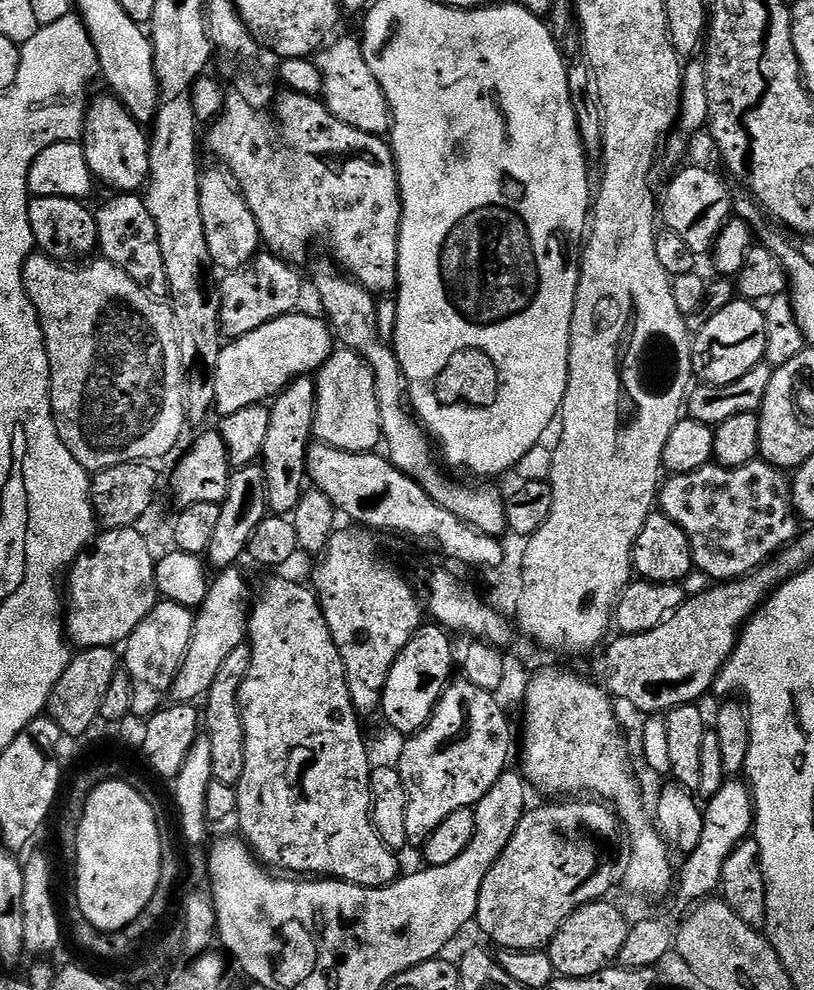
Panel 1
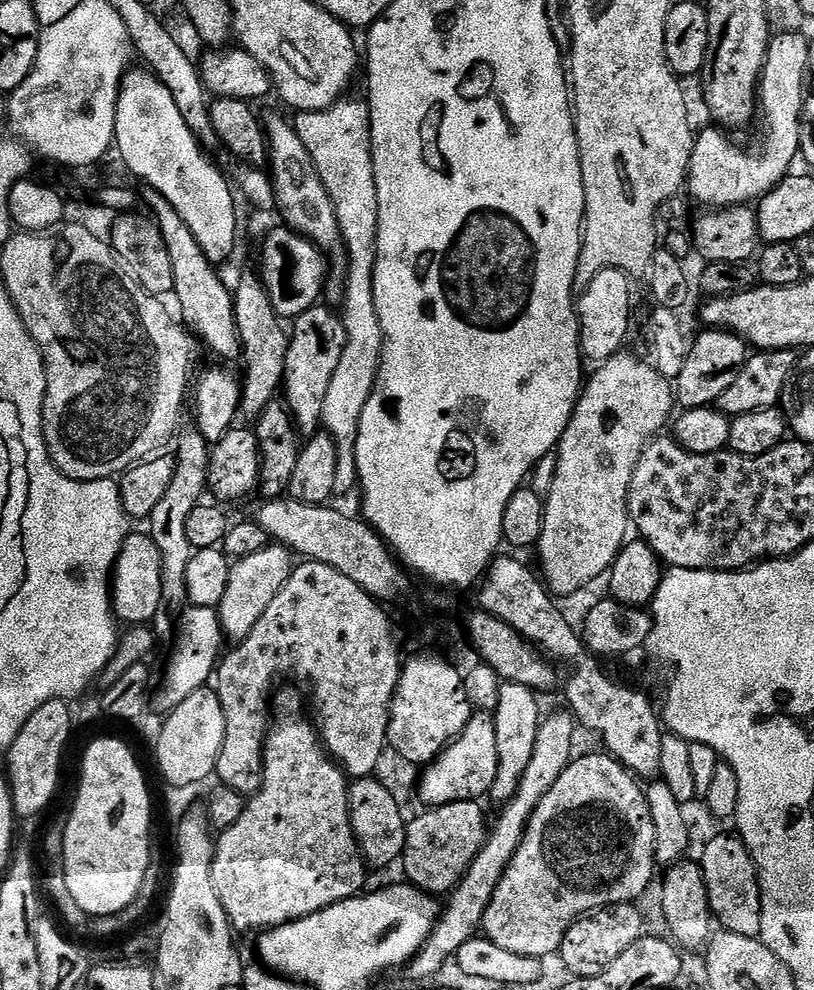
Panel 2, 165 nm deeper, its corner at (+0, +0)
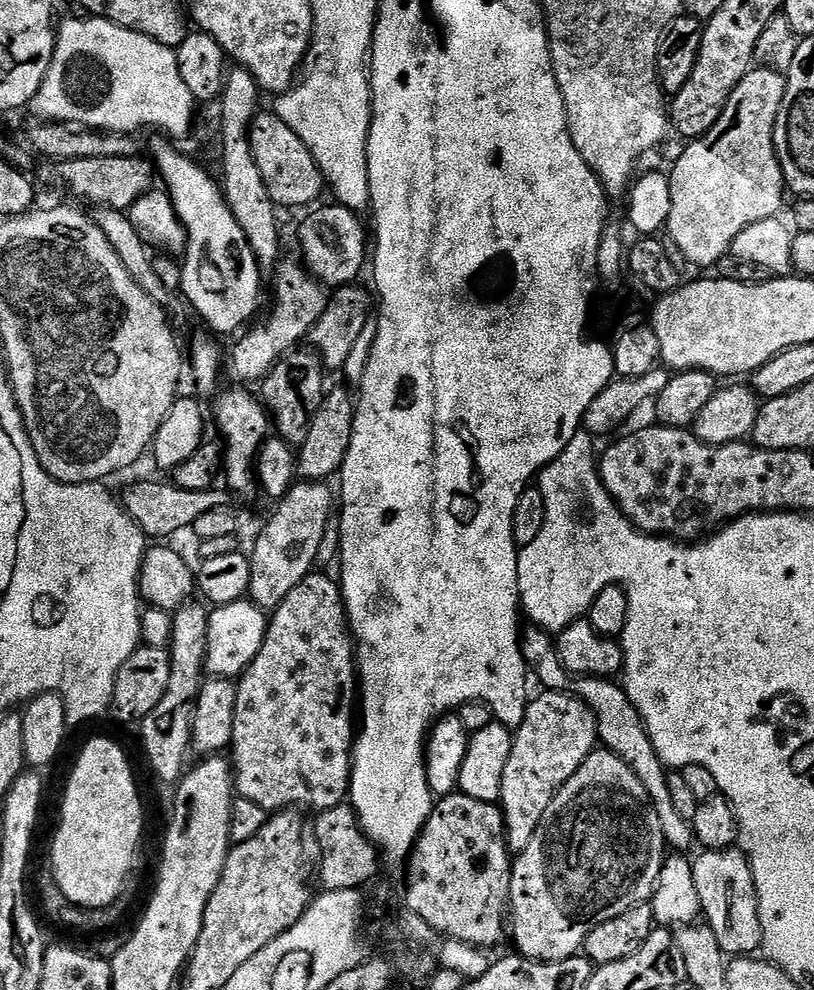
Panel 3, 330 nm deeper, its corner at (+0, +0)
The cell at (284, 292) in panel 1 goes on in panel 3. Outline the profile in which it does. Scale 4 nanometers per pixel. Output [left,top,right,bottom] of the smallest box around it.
[299,202,370,290]

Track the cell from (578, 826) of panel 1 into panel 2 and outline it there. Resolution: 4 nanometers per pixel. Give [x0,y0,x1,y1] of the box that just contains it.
[482,754,658,958]

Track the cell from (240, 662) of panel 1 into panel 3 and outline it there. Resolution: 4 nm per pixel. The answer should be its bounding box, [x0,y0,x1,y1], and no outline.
[230,574,358,814]

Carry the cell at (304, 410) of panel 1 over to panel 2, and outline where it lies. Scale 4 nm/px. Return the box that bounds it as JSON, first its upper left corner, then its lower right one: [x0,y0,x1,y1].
[282,306,348,437]

